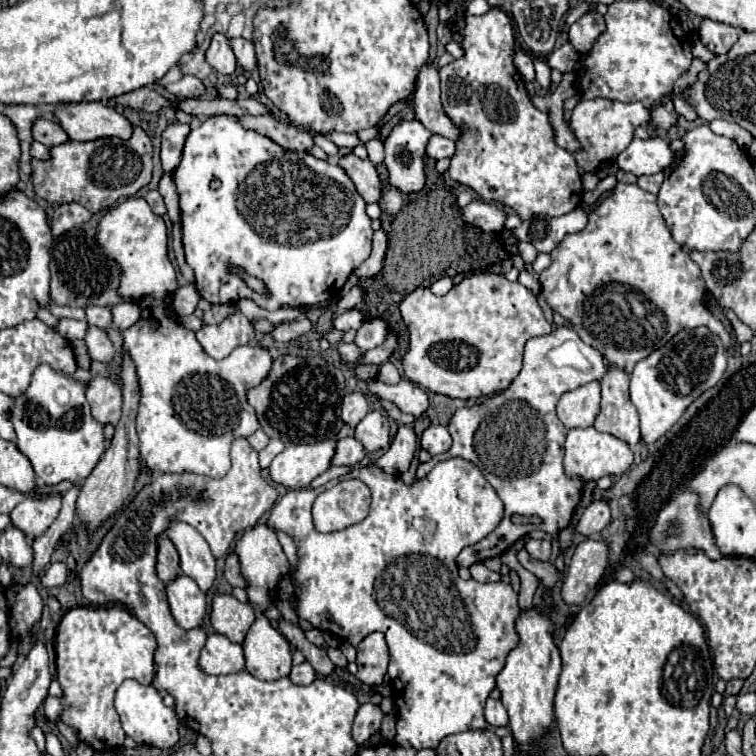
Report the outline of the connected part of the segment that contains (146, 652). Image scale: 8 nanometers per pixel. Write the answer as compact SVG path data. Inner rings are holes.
M99 606L99 608L73 608L69 610L63 620L57 626L55 634L55 652L57 652L57 680L61 684L63 696L59 698L47 698L43 708L45 716L49 720L57 720L61 712L61 722L77 730L77 738L85 744L89 744L95 752L113 752L123 746L125 732L121 728L119 714L113 706L113 698L117 688L123 680L133 678L141 684L151 684L155 674L155 662L153 654L157 648L157 640L153 632L139 622L133 614L129 614L125 608L117 606Z

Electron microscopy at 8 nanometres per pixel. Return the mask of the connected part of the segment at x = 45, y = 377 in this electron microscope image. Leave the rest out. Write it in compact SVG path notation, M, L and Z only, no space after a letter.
M41 364L33 374L27 392L15 398L11 420L17 432L17 448L29 458L43 484L53 486L63 480L81 484L105 452L103 426L93 420L85 398L83 382L89 382L91 378L91 370L79 368L73 376L65 376L51 366Z

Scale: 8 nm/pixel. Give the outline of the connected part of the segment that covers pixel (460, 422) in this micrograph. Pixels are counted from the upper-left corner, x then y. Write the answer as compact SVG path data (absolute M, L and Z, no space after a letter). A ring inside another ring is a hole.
M559 326L551 334L531 338L525 344L523 368L507 390L487 396L483 402L453 414L449 424L453 446L445 454L433 456L429 462L419 464L417 480L425 478L437 462L459 456L473 462L481 470L485 480L505 504L505 516L501 524L481 542L463 548L457 556L459 566L469 568L475 562L501 556L511 544L533 530L543 530L555 538L563 528L569 526L573 510L581 502L583 484L575 478L567 478L563 472L563 446L567 428L559 422L555 406L561 394L587 382L601 380L605 370L607 366L603 364L599 350L585 344L573 328ZM553 348L557 348L557 366L549 358ZM531 516L537 518L529 520Z

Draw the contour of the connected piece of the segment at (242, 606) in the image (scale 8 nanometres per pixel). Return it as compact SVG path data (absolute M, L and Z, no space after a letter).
M215 594L211 602L211 626L217 634L225 634L231 642L241 644L247 630L255 622L255 612L249 604L239 602L231 594Z

